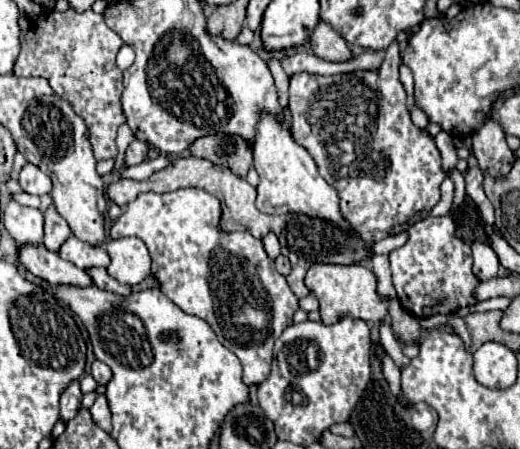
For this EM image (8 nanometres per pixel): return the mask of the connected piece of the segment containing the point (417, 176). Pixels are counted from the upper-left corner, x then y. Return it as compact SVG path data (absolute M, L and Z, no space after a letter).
M392 42L386 50L386 58L376 72L352 72L336 76L294 74L290 78L290 104L292 136L314 158L322 178L340 192L342 216L352 228L372 244L390 236L390 232L408 222L410 216L422 210L432 210L440 200L440 184L446 178L440 152L426 130L418 130L406 108L406 92L398 80L400 52L398 42Z

